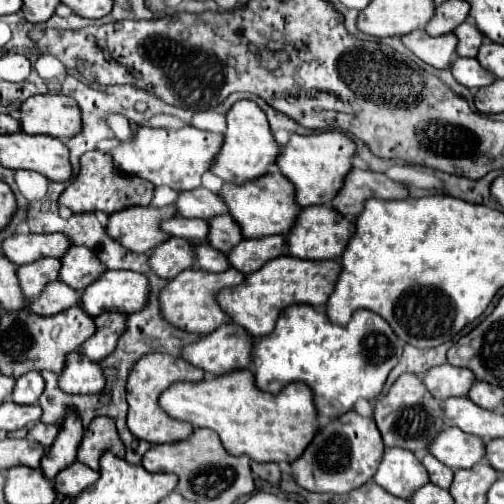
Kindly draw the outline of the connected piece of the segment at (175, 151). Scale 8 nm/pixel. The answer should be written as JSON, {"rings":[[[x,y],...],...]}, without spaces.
{"rings":[[[184,125],[178,131],[140,127],[130,143],[122,143],[110,153],[114,157],[114,165],[122,173],[142,177],[154,185],[168,185],[176,193],[182,193],[200,187],[200,177],[212,167],[212,157],[220,153],[222,143],[224,139],[220,133],[202,131],[192,125]]]}

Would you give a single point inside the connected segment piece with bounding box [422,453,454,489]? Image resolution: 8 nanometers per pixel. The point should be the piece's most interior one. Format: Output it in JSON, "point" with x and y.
{"point":[440,475]}

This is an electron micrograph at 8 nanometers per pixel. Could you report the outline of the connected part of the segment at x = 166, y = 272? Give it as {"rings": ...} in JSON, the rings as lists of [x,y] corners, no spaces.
{"rings":[[[170,237],[166,243],[158,245],[152,255],[150,255],[150,265],[152,269],[166,279],[176,277],[184,269],[196,267],[196,257],[194,257],[194,245],[180,239],[180,237]]]}

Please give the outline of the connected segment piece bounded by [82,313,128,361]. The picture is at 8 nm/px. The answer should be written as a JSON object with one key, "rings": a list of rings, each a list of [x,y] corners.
{"rings":[[[102,313],[96,317],[98,331],[82,345],[82,353],[86,357],[92,357],[92,361],[102,361],[116,349],[116,341],[120,339],[120,333],[124,333],[124,321],[128,315],[124,313]]]}

